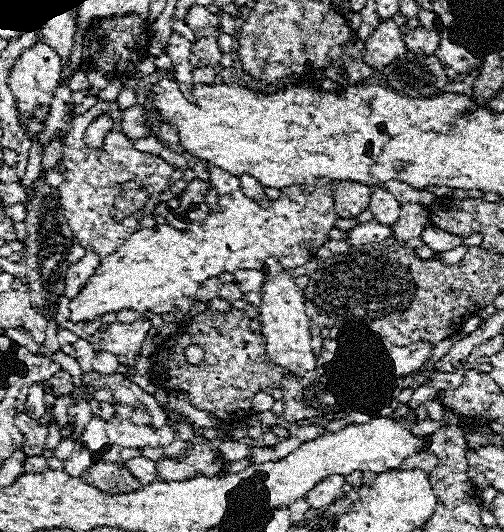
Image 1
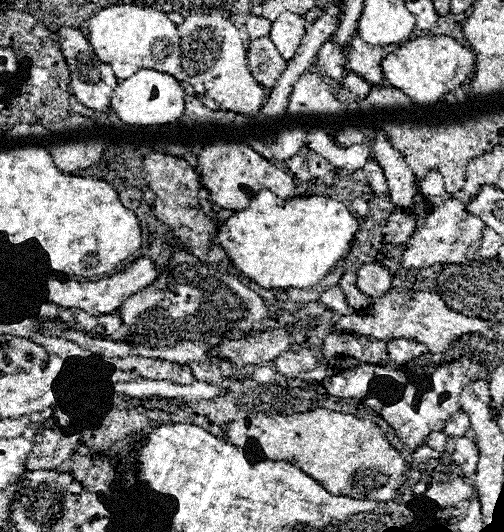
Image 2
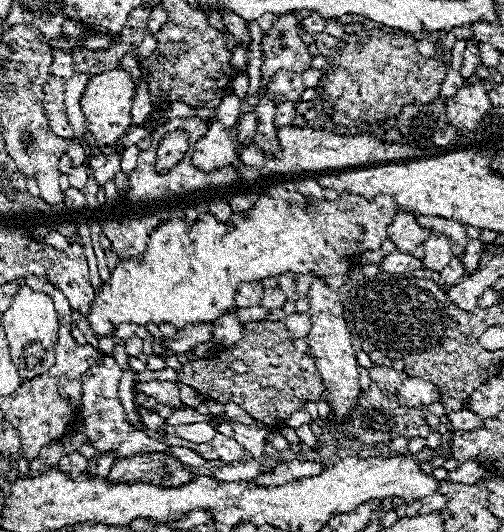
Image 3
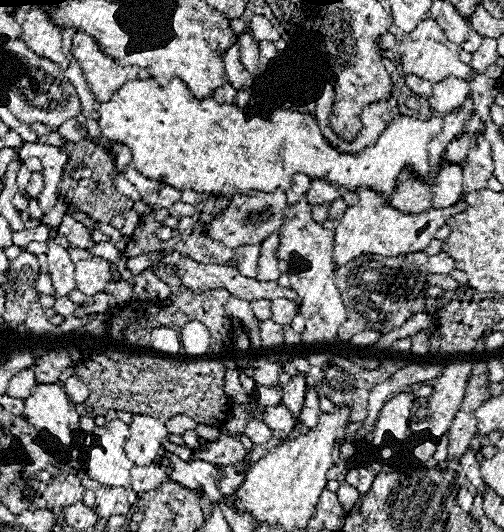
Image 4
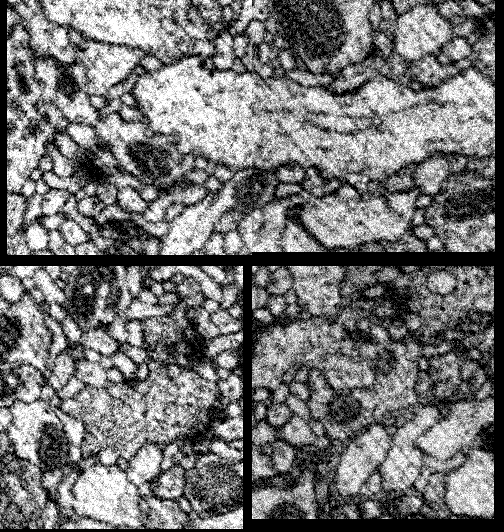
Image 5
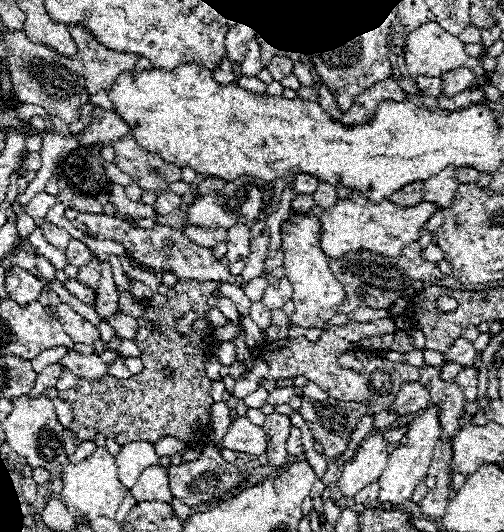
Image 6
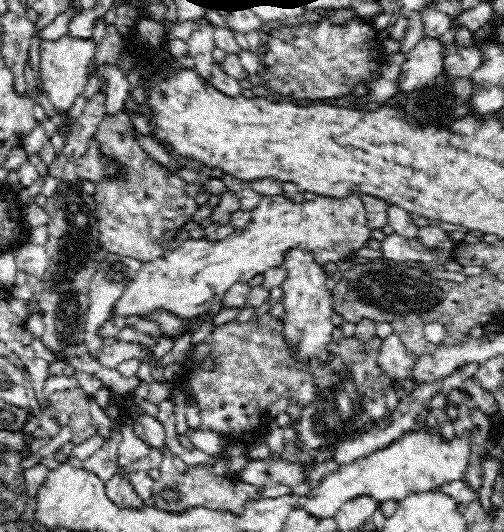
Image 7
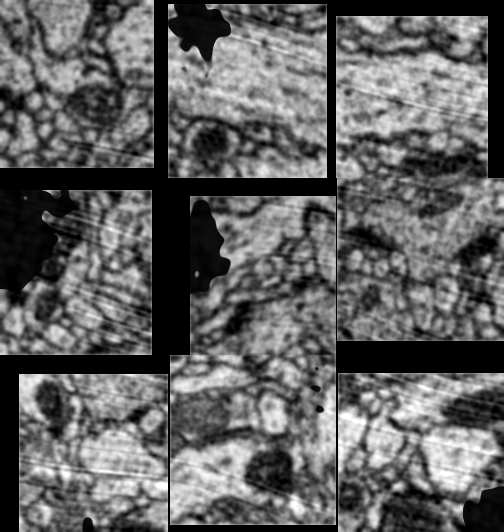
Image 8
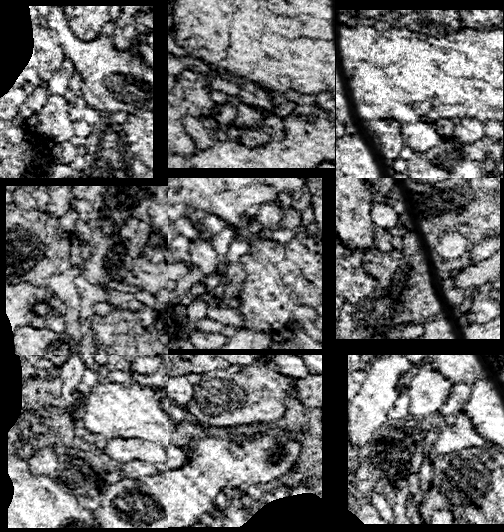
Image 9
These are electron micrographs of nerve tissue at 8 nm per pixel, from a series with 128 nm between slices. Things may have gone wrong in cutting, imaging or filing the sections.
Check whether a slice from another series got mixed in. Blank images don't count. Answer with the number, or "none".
2

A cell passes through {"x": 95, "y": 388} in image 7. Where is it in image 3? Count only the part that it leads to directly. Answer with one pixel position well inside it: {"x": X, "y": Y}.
{"x": 166, "y": 394}

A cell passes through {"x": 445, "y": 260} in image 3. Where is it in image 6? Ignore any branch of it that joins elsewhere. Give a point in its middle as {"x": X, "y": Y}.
{"x": 440, "y": 189}

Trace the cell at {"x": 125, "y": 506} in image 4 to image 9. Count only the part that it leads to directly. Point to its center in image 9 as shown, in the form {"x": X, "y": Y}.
{"x": 172, "y": 459}

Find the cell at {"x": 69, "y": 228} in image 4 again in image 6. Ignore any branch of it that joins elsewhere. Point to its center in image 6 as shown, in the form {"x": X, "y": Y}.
{"x": 166, "y": 249}

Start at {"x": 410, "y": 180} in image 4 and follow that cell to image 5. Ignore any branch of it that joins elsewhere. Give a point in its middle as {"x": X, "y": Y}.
{"x": 403, "y": 182}

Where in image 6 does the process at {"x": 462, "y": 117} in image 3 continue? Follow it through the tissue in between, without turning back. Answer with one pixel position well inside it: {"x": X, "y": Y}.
{"x": 431, "y": 52}

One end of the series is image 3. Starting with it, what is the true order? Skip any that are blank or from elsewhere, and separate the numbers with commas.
3, 1, 7, 9, 8, 5, 6, 4

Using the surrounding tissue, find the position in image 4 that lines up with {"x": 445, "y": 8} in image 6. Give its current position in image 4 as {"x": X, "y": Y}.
{"x": 439, "y": 12}

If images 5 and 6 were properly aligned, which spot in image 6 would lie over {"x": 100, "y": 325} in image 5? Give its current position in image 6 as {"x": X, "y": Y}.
{"x": 98, "y": 320}

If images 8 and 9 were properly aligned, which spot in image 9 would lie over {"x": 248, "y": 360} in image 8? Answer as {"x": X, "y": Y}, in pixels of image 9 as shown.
{"x": 274, "y": 336}

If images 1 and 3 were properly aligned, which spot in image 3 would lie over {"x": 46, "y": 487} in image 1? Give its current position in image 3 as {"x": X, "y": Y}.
{"x": 74, "y": 480}

